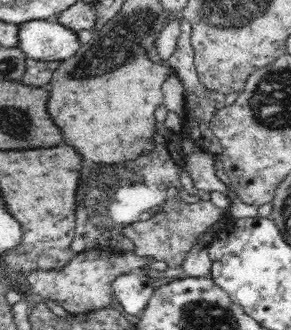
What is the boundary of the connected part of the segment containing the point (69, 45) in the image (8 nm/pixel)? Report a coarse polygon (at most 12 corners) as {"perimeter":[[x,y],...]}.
{"perimeter":[[55,19],[19,25],[27,58],[63,61],[76,54],[76,32]]}

